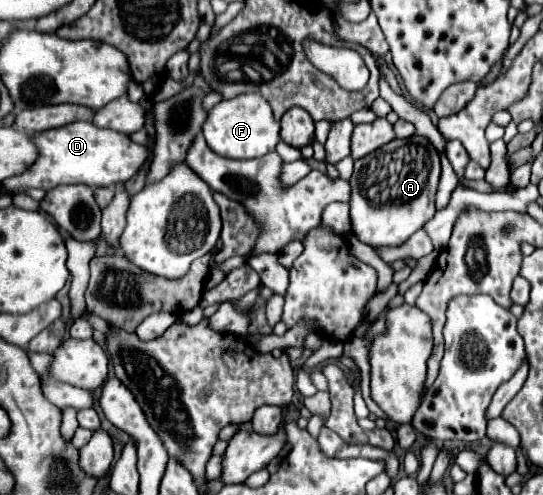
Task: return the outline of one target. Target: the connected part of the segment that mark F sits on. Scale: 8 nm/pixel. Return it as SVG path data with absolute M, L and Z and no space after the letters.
M240 94L230 100L222 100L216 104L208 120L202 128L202 134L208 142L208 146L218 154L234 160L250 160L250 158L260 158L276 148L278 142L278 132L280 126L272 116L270 104L260 96L260 94Z

